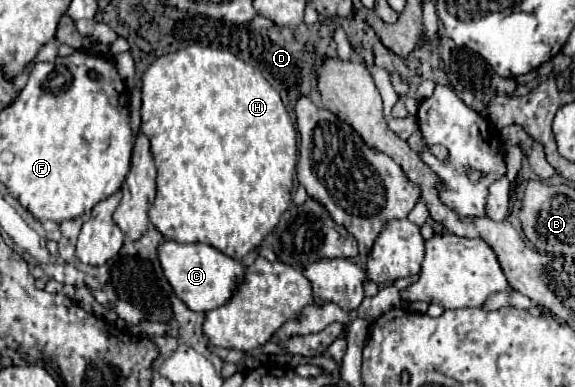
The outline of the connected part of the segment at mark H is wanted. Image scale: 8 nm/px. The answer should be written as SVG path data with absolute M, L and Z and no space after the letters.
M187 46L185 50L177 50L157 58L147 72L143 74L143 106L141 106L141 132L147 134L151 142L151 152L157 166L157 198L149 208L151 224L165 236L165 240L175 242L203 242L221 250L225 256L233 260L241 260L247 252L255 250L261 240L277 226L281 214L291 204L291 188L293 188L293 172L297 162L297 131L293 128L289 114L279 98L279 94L271 88L271 84L263 78L263 74L241 58L233 56L229 50L211 50L203 46Z

